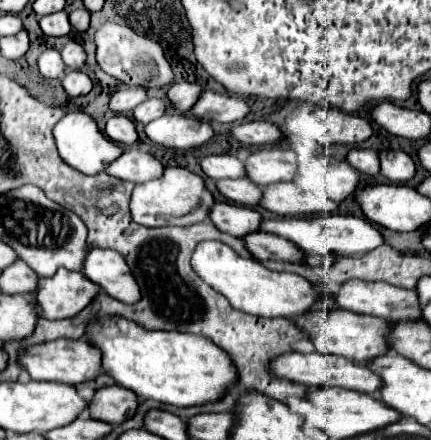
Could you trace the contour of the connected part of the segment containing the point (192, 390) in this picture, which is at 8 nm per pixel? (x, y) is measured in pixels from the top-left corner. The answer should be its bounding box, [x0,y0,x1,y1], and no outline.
[88,316,238,408]

